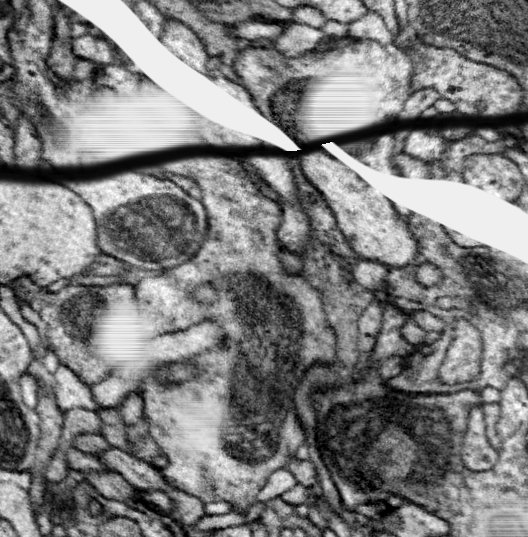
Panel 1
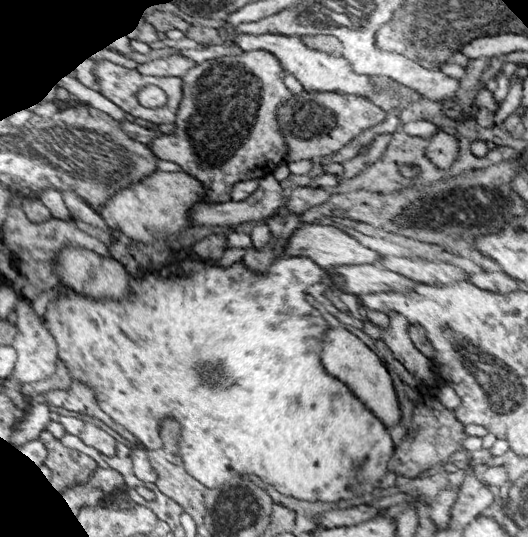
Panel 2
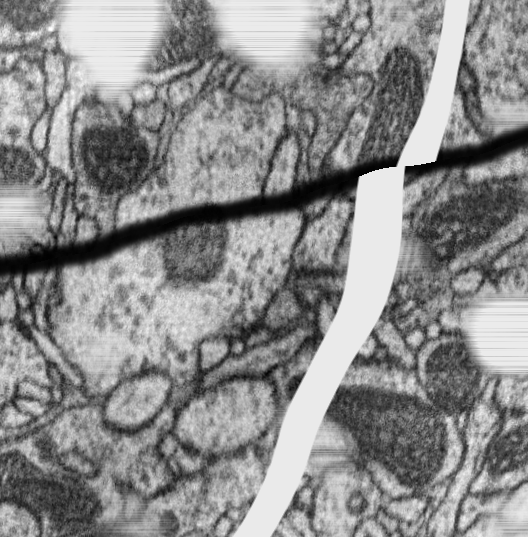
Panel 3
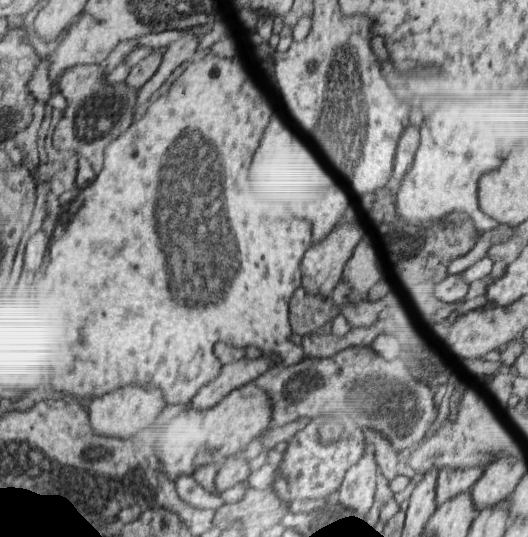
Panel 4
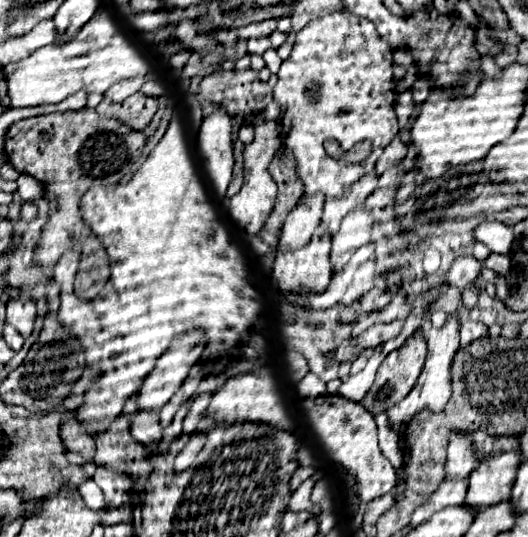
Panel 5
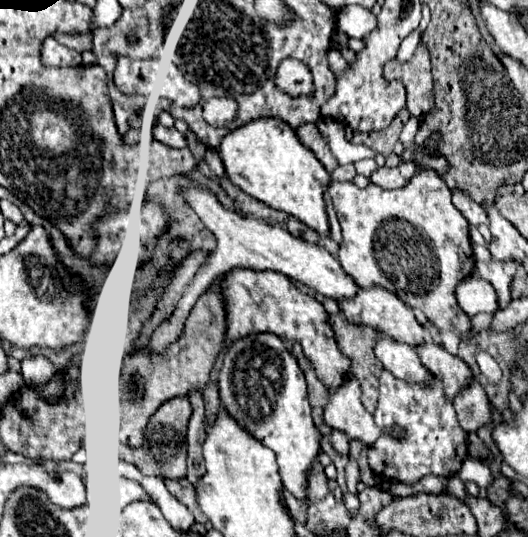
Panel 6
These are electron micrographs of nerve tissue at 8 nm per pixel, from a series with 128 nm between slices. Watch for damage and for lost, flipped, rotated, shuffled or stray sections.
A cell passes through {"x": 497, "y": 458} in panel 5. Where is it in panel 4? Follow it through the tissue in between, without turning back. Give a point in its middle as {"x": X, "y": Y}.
{"x": 500, "y": 479}

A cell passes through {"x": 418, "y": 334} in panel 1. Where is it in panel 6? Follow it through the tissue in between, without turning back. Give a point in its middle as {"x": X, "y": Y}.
{"x": 170, "y": 136}

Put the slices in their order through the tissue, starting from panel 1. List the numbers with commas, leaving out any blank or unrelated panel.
1, 6, 5, 2, 3, 4

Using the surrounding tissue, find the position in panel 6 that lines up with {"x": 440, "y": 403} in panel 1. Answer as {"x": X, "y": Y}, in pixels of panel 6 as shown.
{"x": 93, "y": 96}

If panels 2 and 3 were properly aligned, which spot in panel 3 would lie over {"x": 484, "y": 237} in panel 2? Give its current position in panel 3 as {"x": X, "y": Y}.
{"x": 497, "y": 166}

